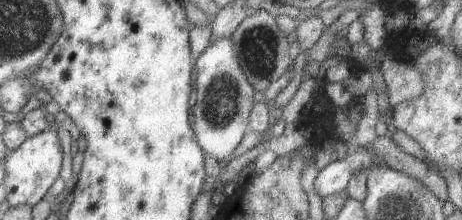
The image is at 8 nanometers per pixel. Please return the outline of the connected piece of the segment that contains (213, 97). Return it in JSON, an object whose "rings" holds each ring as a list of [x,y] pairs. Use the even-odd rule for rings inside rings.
{"rings":[[[230,37],[213,39],[211,43],[208,43],[207,47],[199,53],[199,57],[197,57],[193,68],[191,114],[194,120],[192,121],[193,123],[191,123],[191,127],[195,135],[195,141],[197,141],[199,148],[205,156],[215,159],[219,164],[224,164],[232,157],[233,151],[244,134],[249,131],[249,111],[254,105],[253,96],[256,91],[251,87],[249,81],[247,81],[245,75],[243,75],[239,63],[237,63]]]}

